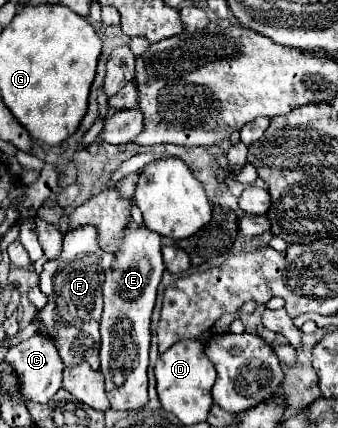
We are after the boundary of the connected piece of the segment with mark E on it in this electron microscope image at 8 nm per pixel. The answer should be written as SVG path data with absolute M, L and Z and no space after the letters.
M128 228L122 250L116 252L102 284L104 312L100 320L100 372L106 378L106 394L114 410L136 410L148 402L148 348L150 318L156 302L156 288L164 274L160 234L146 228Z

